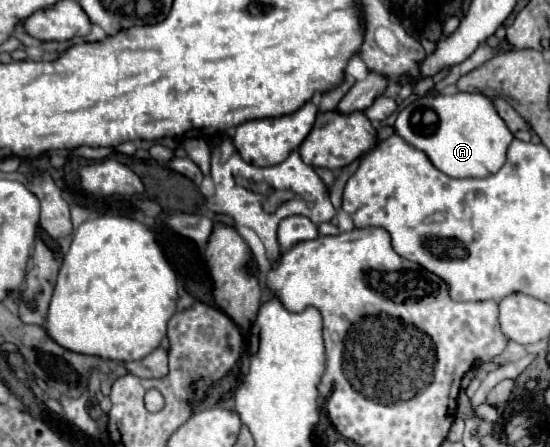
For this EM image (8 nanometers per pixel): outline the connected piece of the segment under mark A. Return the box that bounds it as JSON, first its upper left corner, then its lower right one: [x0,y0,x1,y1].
[394,91,514,179]

